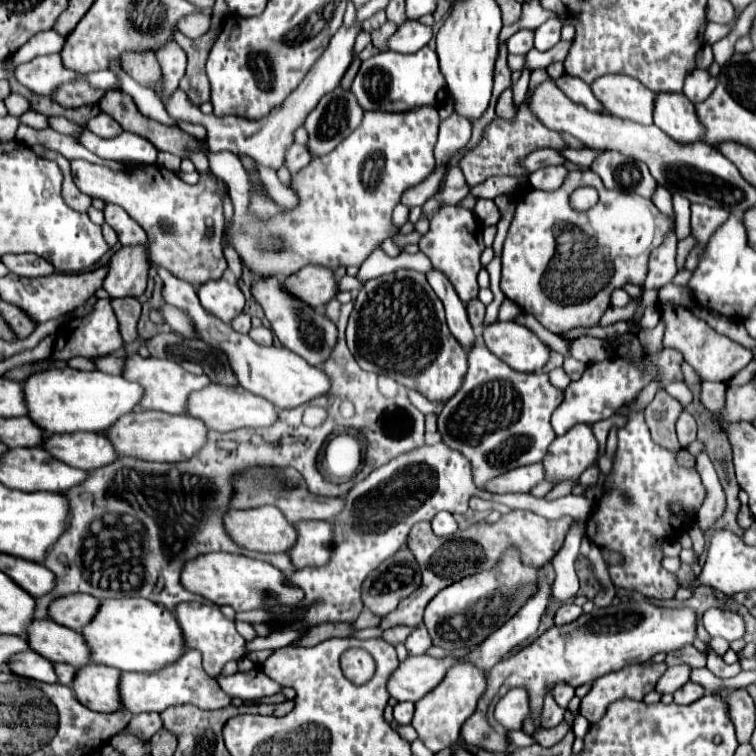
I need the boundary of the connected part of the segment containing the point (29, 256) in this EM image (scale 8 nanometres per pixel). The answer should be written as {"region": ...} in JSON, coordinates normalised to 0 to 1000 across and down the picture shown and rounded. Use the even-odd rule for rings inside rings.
{"region":[[[30,335],[30,337],[4,337],[1,345],[9,351],[9,356],[28,366],[57,366],[73,361],[70,351],[60,345],[57,340],[46,335]]]}

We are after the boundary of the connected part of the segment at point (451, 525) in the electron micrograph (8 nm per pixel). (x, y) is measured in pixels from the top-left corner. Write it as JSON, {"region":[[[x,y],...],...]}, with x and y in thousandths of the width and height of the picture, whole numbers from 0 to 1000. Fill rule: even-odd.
{"region":[[[591,676],[578,679],[575,687],[570,689],[570,697],[573,697],[575,708],[599,708],[604,702],[604,692],[602,692],[599,681]]]}

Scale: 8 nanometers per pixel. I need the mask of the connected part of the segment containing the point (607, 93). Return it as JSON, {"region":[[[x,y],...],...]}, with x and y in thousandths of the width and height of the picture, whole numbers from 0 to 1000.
{"region":[[[829,99],[792,102],[792,107],[782,110],[782,120],[803,149],[848,165],[864,163],[866,123],[843,104]]]}

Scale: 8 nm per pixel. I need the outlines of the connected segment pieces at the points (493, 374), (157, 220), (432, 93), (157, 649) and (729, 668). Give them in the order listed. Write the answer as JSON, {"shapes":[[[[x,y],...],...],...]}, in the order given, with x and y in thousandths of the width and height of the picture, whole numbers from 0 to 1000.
{"shapes":[[[[631,448],[631,454],[623,459],[618,478],[620,478],[620,491],[615,496],[612,512],[586,536],[578,562],[581,562],[581,573],[586,575],[586,586],[612,599],[620,607],[626,636],[631,644],[639,644],[652,631],[660,631],[689,615],[713,612],[718,607],[724,591],[737,578],[734,570],[729,567],[726,552],[742,536],[745,517],[739,512],[731,512],[726,507],[724,493],[718,491],[708,491],[708,493],[679,491],[673,483],[668,483],[642,459],[639,448]]],[[[107,210],[94,213],[94,229],[107,255],[163,274],[192,303],[202,348],[218,353],[231,366],[255,374],[255,380],[295,366],[300,356],[295,340],[295,261],[300,245],[284,231],[269,229],[261,245],[247,245],[229,226],[208,218],[171,221],[165,229],[152,229],[144,221]]],[[[560,62],[544,73],[533,73],[522,67],[499,70],[496,75],[478,83],[478,91],[464,118],[475,128],[480,144],[538,147],[552,139],[573,139],[573,136],[578,139],[591,131],[591,112],[581,91],[578,70],[567,62]]],[[[181,790],[134,795],[131,811],[126,811],[120,827],[107,832],[107,840],[123,861],[123,877],[136,877],[160,888],[205,888],[231,877],[247,861],[229,811],[202,795]]],[[[938,858],[938,866],[935,866],[935,885],[943,888],[948,896],[972,896],[972,893],[980,888],[980,880],[978,880],[978,877],[962,880],[954,866],[948,866],[943,858]]]]}

